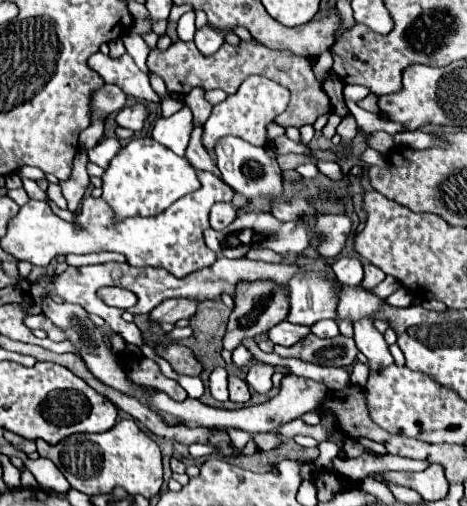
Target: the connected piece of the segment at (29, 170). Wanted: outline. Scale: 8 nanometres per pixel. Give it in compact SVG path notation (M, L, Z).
M22 166L22 168L16 170L16 174L20 178L30 178L30 180L45 179L45 173L42 170L38 170L38 168L34 168L34 166Z

